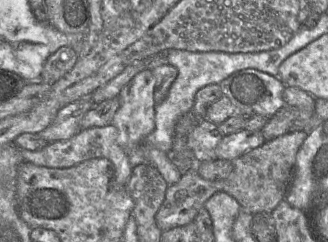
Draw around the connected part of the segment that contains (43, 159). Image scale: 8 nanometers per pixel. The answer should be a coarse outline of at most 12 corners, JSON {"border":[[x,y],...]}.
{"border":[[110,124],[83,129],[38,151],[24,162],[69,168],[105,158],[126,186],[133,167]]}

